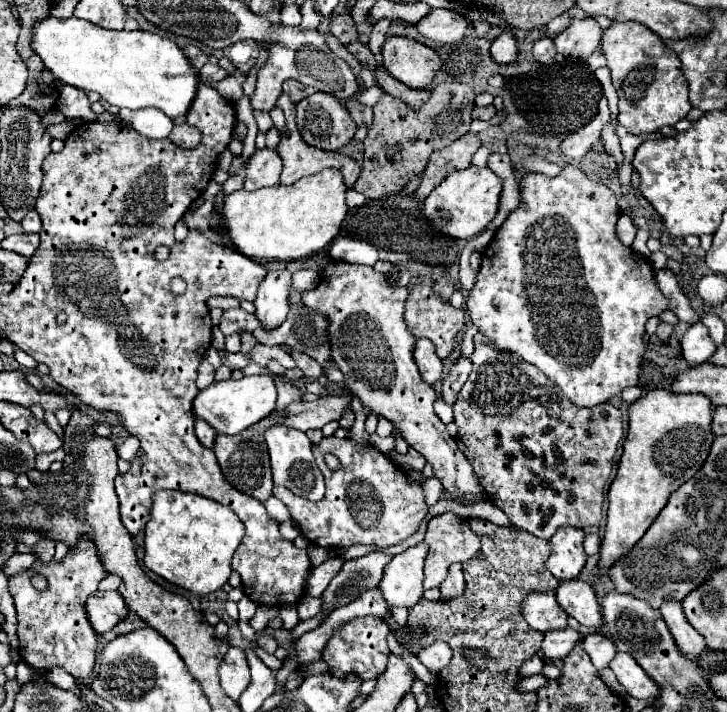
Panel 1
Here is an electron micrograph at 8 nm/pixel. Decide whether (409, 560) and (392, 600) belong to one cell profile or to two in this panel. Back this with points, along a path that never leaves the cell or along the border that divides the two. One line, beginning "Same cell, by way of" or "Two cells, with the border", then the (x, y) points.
Same cell, by way of (399, 595)

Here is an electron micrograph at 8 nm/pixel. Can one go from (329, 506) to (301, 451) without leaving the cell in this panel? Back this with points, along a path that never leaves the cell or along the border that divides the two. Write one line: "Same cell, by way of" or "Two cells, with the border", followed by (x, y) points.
Two cells, with the border (273, 485), (286, 487), (286, 489), (290, 489), (292, 493), (304, 499), (313, 502), (321, 501), (325, 495), (325, 481), (313, 456), (313, 445)

